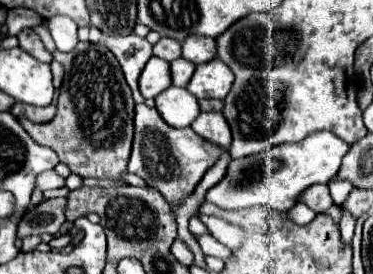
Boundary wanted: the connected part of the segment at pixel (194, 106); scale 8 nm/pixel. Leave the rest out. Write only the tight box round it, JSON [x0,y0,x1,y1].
[156,86,200,128]

